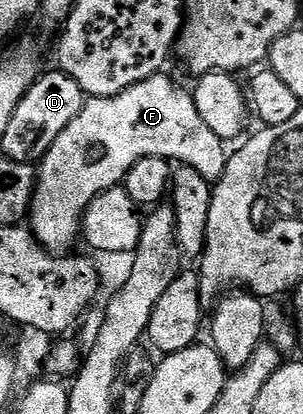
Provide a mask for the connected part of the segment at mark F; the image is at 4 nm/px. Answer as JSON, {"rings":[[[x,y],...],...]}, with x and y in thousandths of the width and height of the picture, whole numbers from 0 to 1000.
{"rings":[[[554,179],[502,181],[485,196],[426,208],[366,237],[290,237],[261,278],[234,292],[122,403],[122,442],[109,459],[96,548],[145,601],[175,614],[218,614],[241,601],[274,553],[277,514],[333,464],[403,444],[419,418],[465,384],[525,379],[640,406],[693,442],[716,440],[743,406],[746,348],[686,309],[657,280],[634,227],[584,210]]]}

